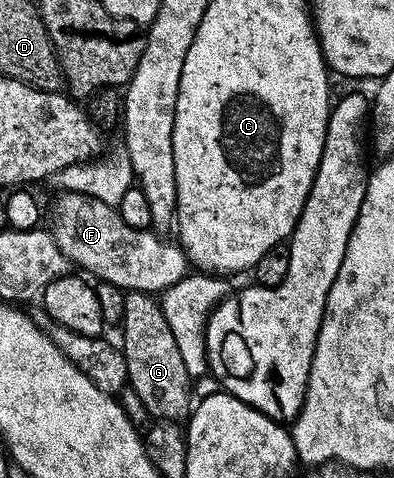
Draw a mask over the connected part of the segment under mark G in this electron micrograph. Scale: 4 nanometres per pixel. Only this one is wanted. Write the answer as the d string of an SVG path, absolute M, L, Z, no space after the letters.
M126 292L119 331L119 347L125 354L128 387L139 394L150 417L188 417L191 411L191 379L179 354L178 343L164 318L160 299L148 292Z

